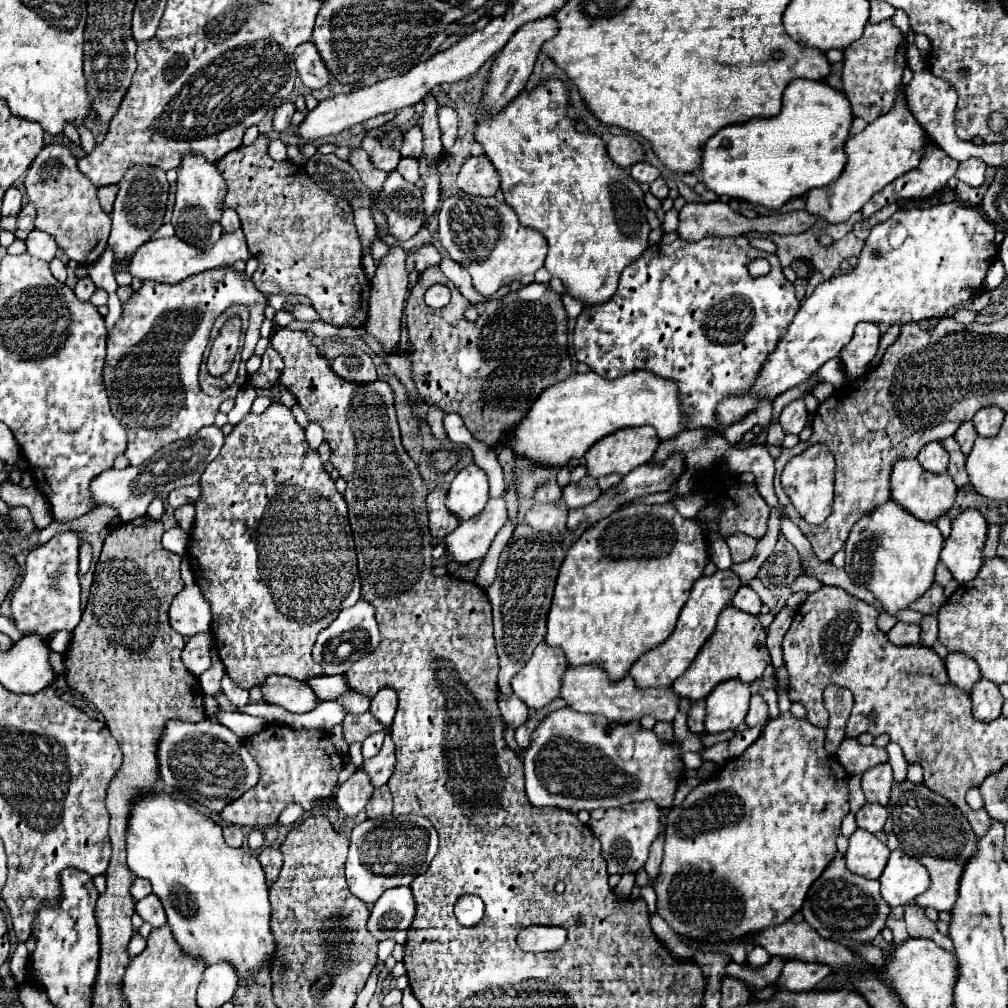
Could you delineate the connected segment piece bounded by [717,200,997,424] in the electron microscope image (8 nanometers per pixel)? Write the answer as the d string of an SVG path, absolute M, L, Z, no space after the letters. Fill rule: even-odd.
M959 200L937 204L931 208L913 208L913 210L897 210L889 220L875 226L865 240L865 248L859 256L857 266L849 274L833 276L831 280L819 284L813 294L801 302L801 308L793 322L789 324L787 334L779 340L777 350L769 356L765 368L753 386L751 398L729 398L717 406L717 418L721 424L731 424L745 416L745 412L755 408L755 398L775 400L781 392L803 384L811 374L815 374L827 360L839 356L841 348L849 344L853 338L853 330L859 322L875 322L875 324L909 324L929 320L933 316L943 316L949 308L965 304L977 292L983 290L985 276L989 266L997 260L995 246L995 226L981 214L981 208L959 204Z

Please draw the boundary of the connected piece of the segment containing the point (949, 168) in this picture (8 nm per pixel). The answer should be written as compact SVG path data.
M929 142L925 144L923 158L915 170L909 170L907 174L899 176L891 184L887 184L885 190L877 192L865 206L863 206L863 218L869 218L877 210L881 210L887 204L893 204L903 198L927 198L935 190L945 188L947 180L957 172L959 162L949 158L937 144Z

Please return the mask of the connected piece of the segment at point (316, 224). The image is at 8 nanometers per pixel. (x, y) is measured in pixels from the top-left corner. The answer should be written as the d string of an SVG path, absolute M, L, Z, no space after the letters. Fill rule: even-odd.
M259 134L259 138L257 138L251 146L241 146L241 148L229 152L227 156L223 156L223 158L217 162L217 170L219 170L219 174L225 178L227 188L229 188L223 204L225 204L225 208L235 208L235 210L237 210L237 214L239 214L239 218L241 218L243 234L245 234L245 238L247 238L249 252L259 260L259 268L255 270L255 274L253 274L253 278L251 278L253 284L255 284L257 290L261 290L265 296L275 294L275 292L279 292L279 294L289 294L289 292L293 292L293 294L305 294L305 296L311 300L315 312L321 316L321 322L325 322L325 324L331 324L331 326L337 326L337 328L349 328L349 326L351 326L351 328L359 328L359 326L363 326L363 324L367 322L367 318L369 318L371 282L369 282L369 278L365 276L365 270L363 270L361 240L359 240L357 228L355 228L355 224L353 224L353 212L351 212L349 202L345 202L343 198L335 198L335 196L331 196L329 192L321 190L313 180L309 180L309 176L305 176L305 172L301 172L301 166L297 166L297 164L293 164L293 162L289 162L289 160L285 160L285 162L275 162L275 160L271 160L271 158L267 156L267 144L269 144L269 138L263 136L263 134Z

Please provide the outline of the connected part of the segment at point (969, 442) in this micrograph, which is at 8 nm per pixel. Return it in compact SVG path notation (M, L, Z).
M965 422L965 424L961 424L961 428L955 432L955 440L959 442L961 452L963 452L965 456L969 456L975 438L977 438L977 432L975 432L975 428L973 428L973 422Z

